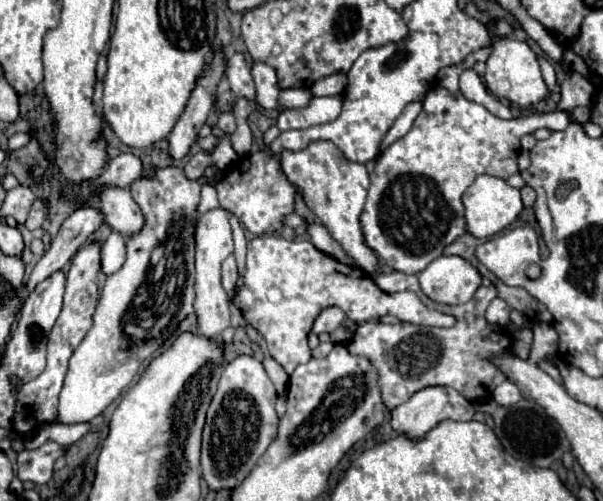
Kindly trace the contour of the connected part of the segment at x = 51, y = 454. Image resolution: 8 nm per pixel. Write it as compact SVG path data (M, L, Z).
M47 441L45 445L33 449L33 451L23 451L19 453L17 459L17 477L21 481L31 481L37 485L49 483L51 475L53 475L53 463L65 455L65 449L55 443L55 441Z

